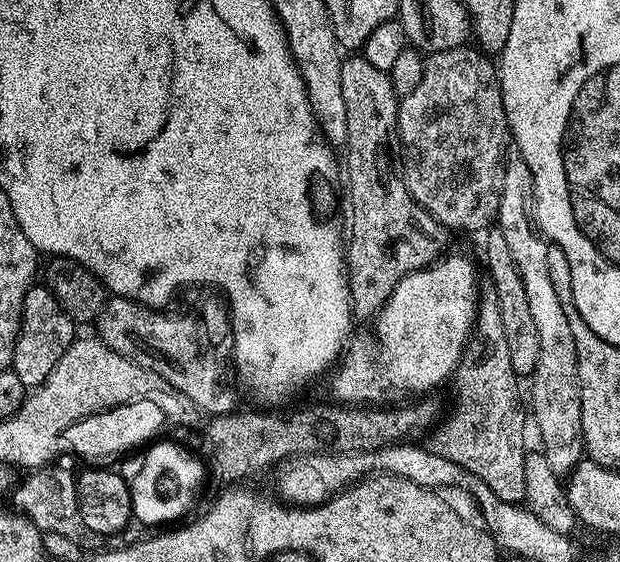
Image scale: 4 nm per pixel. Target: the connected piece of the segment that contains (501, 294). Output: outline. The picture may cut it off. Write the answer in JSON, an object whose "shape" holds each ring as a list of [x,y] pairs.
{"shape":[[[497,229],[485,232],[486,244],[482,251],[486,254],[486,267],[490,270],[490,283],[494,286],[494,299],[498,320],[502,322],[504,337],[508,341],[508,357],[512,357],[512,369],[519,377],[533,376],[540,361],[540,336],[532,318],[528,296],[524,290],[524,281],[520,281],[520,269],[516,269],[516,261],[512,261],[512,252],[504,241],[504,233]]]}

